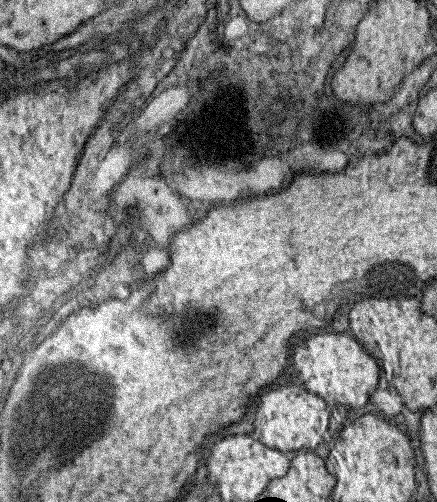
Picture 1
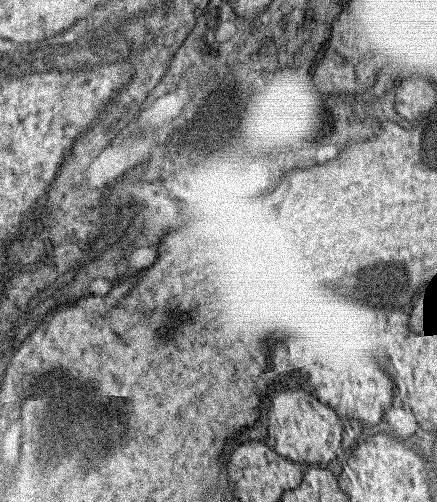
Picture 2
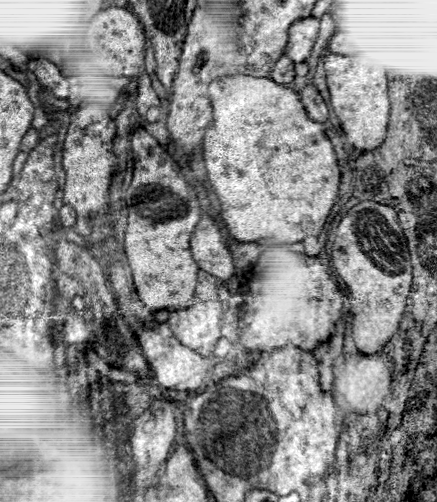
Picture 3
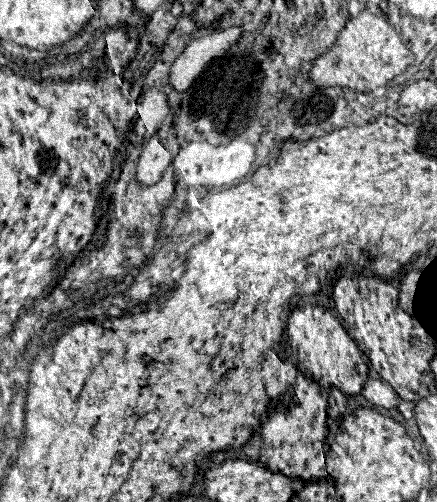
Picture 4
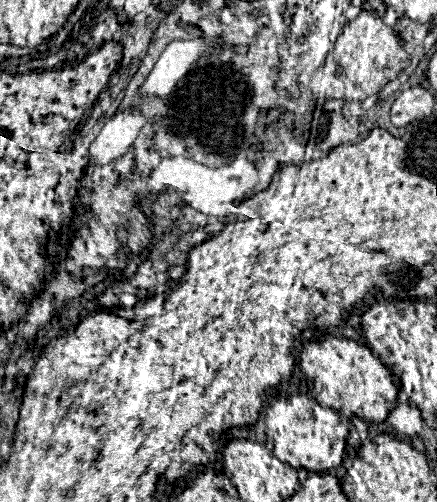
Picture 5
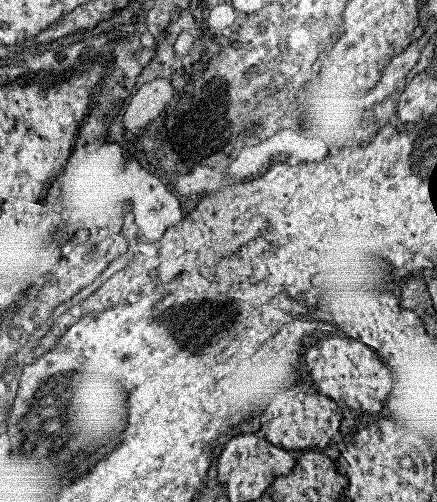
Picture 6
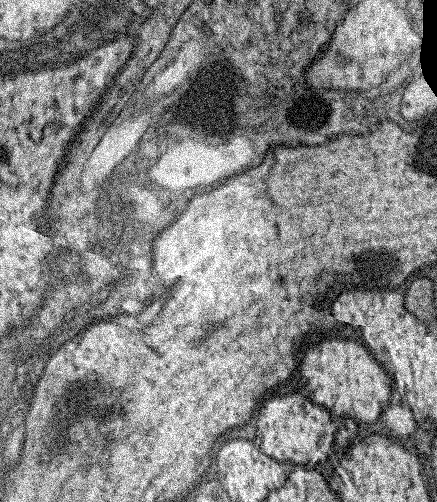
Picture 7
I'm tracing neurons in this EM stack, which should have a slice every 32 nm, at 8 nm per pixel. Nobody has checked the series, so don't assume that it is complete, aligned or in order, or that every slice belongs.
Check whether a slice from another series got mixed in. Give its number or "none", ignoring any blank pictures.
3

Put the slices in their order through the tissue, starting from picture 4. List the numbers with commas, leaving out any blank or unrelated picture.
4, 5, 7, 2, 1, 6

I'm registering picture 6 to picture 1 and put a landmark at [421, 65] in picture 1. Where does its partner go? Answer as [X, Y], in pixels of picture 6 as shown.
[410, 48]

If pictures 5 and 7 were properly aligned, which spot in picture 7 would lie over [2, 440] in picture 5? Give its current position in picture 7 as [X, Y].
[12, 438]

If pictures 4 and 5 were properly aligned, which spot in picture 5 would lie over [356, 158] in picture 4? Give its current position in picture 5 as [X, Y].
[350, 177]

